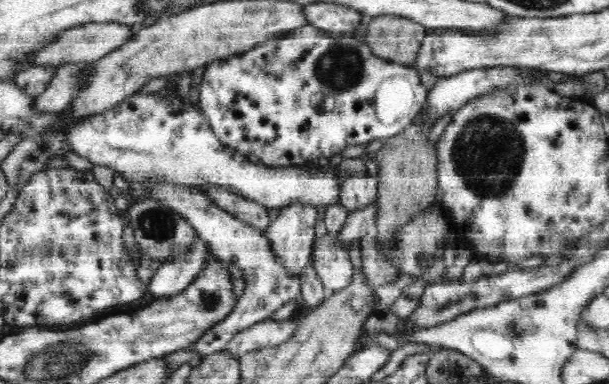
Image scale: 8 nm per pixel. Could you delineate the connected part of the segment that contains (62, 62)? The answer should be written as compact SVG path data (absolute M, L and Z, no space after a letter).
M103 22L90 23L85 26L72 27L59 31L53 40L49 40L43 47L37 49L31 65L38 67L57 68L68 66L71 61L87 61L87 65L105 58L105 55L116 51L121 45L134 35L134 29L125 25Z

